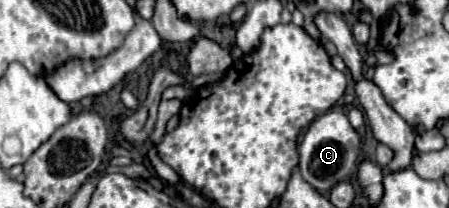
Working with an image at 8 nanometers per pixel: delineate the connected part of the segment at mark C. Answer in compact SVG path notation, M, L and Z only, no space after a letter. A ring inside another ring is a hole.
M331 109L319 115L309 125L299 145L299 171L303 179L309 185L313 185L317 191L329 191L333 185L347 179L355 171L357 157L359 157L359 145L361 145L361 137L351 127L347 115L341 109Z

